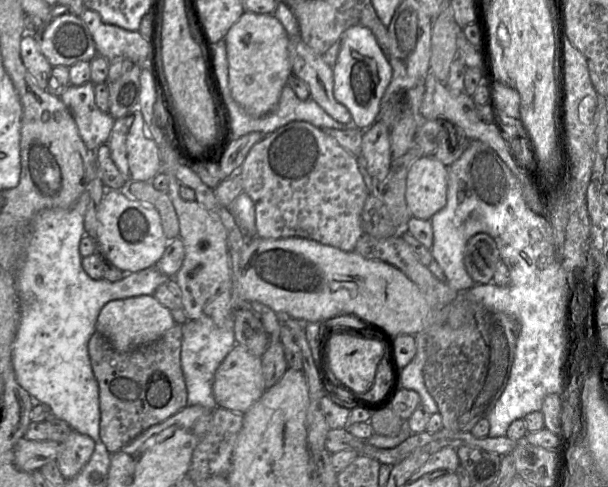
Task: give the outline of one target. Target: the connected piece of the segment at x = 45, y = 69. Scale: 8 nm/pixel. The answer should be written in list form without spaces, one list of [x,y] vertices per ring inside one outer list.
[[[23,36],[20,43],[21,59],[33,77],[36,84],[44,90],[47,90],[52,66],[47,58],[40,51],[34,37]]]

